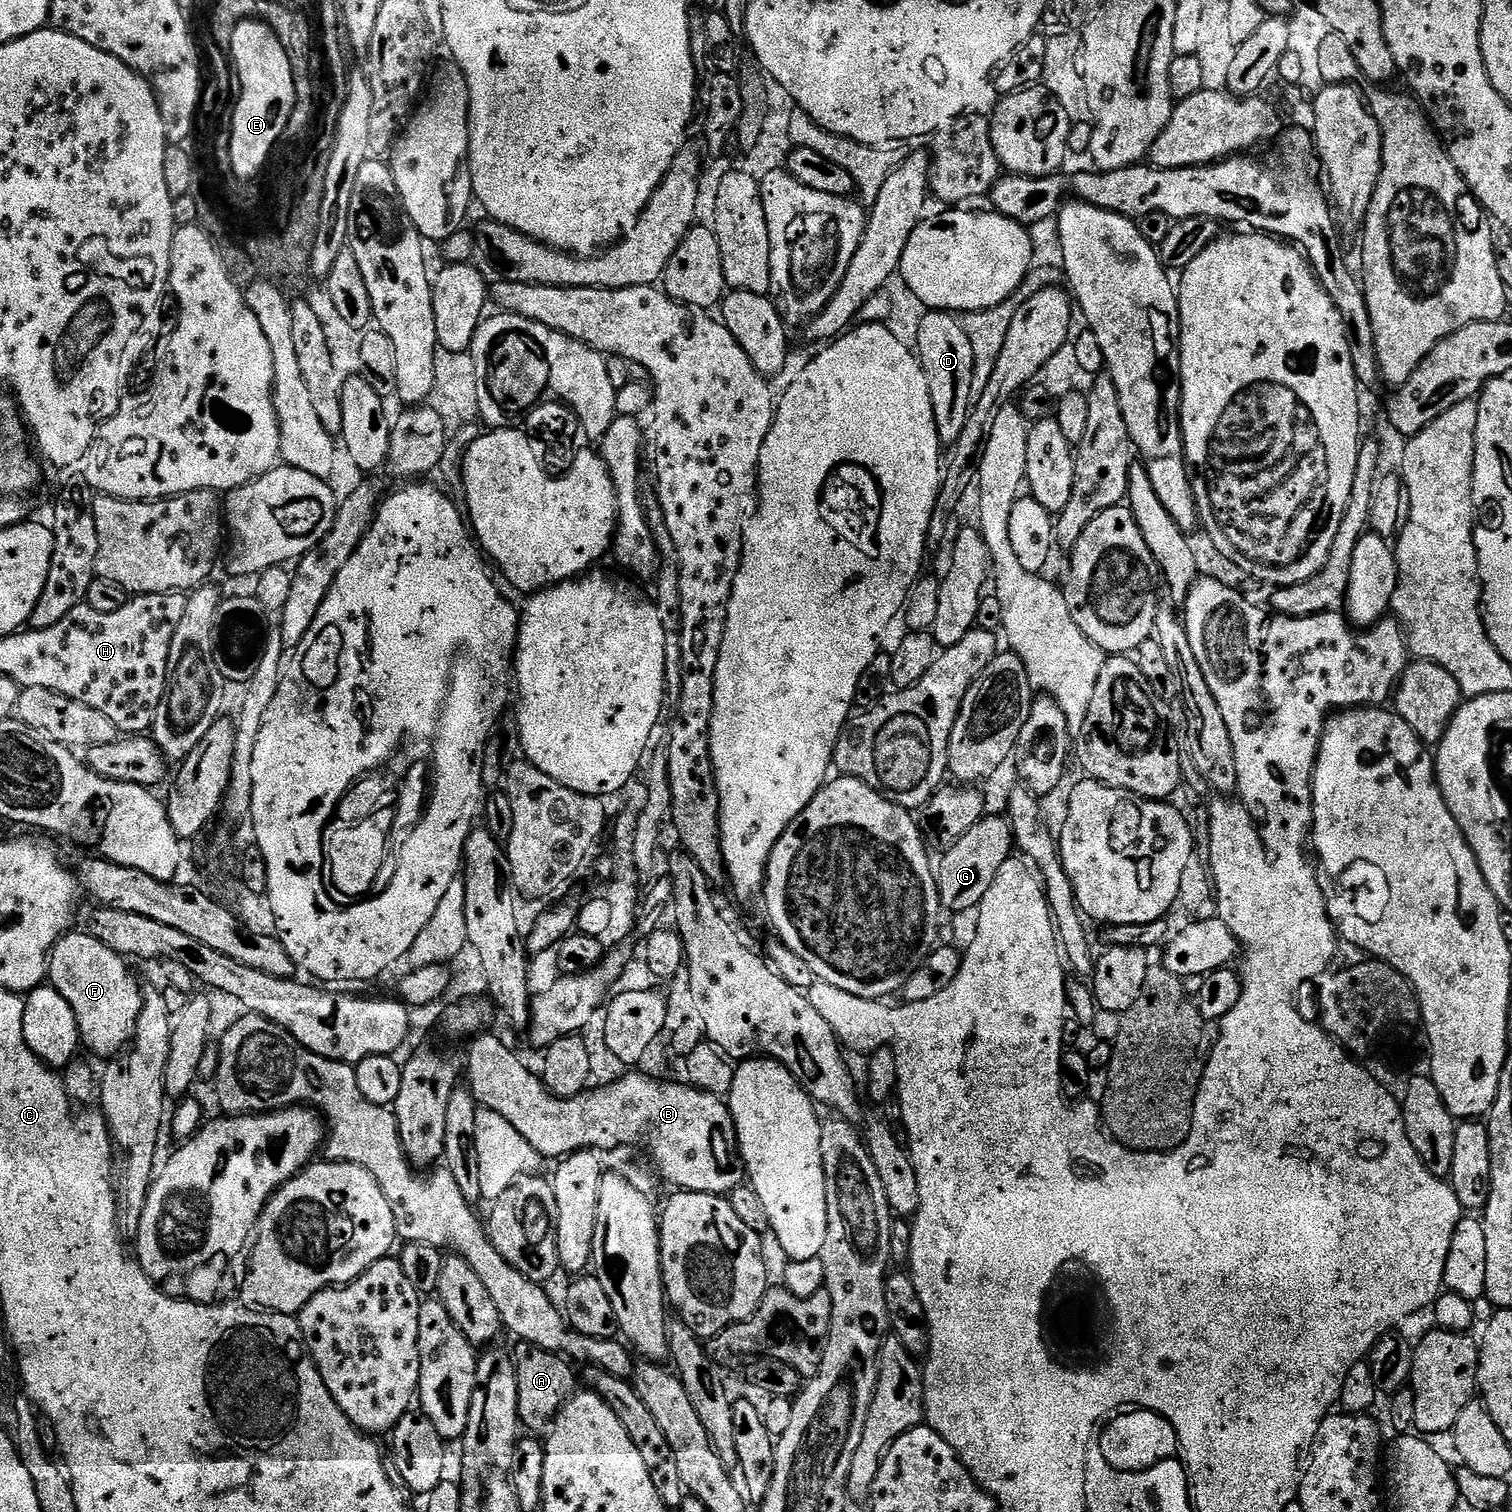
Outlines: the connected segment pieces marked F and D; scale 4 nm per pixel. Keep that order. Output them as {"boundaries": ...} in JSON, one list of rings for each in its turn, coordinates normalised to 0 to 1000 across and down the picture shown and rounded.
{"boundaries":[[[[48,615],[45,618],[42,619],[39,623],[35,626],[33,630],[33,634],[32,635],[32,644],[31,647],[33,649],[34,653],[38,655],[38,657],[41,657],[41,660],[44,660],[44,663],[46,663],[46,665],[49,668],[50,671],[50,675],[52,676],[52,681],[53,682],[53,687],[56,694],[59,693],[63,698],[71,698],[71,700],[76,699],[77,697],[81,696],[83,694],[85,692],[87,685],[90,683],[90,677],[91,673],[94,671],[94,665],[95,665],[95,656],[93,651],[90,649],[89,644],[85,641],[85,636],[83,633],[79,632],[73,626],[70,626],[65,620],[62,620],[57,617],[56,615]]],[[[614,205],[610,212],[610,214],[607,216],[604,232],[610,245],[612,247],[612,253],[615,258],[615,266],[618,269],[618,279],[622,293],[624,295],[632,295],[634,290],[636,290],[636,284],[639,284],[640,274],[644,267],[642,263],[642,255],[644,253],[644,229],[642,229],[642,224],[639,224],[637,214],[630,207]]]]}

